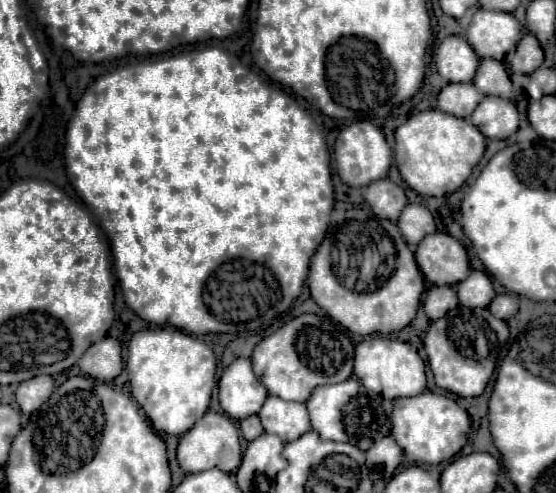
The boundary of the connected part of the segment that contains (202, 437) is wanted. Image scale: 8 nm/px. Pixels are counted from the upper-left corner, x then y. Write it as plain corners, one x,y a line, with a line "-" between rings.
207,412
203,414
191,430
187,430
179,438
177,446
177,462
183,472
195,474
203,472
209,468
219,468
223,472
235,472
237,466
241,464
241,446
239,446
239,432
233,420
227,414
217,414
217,412

